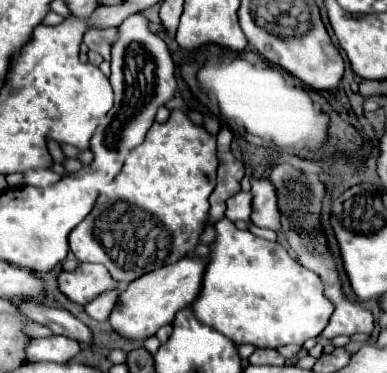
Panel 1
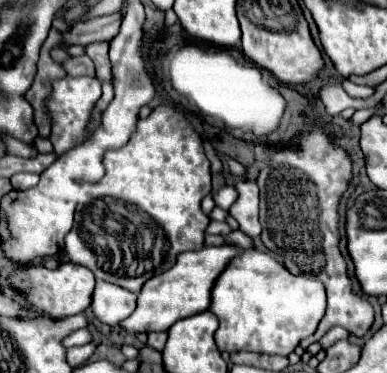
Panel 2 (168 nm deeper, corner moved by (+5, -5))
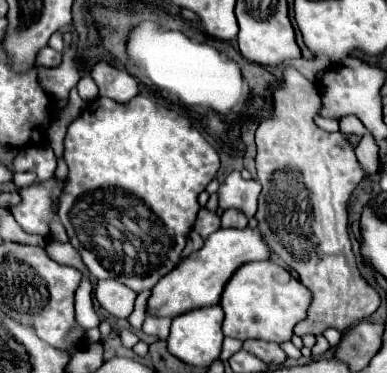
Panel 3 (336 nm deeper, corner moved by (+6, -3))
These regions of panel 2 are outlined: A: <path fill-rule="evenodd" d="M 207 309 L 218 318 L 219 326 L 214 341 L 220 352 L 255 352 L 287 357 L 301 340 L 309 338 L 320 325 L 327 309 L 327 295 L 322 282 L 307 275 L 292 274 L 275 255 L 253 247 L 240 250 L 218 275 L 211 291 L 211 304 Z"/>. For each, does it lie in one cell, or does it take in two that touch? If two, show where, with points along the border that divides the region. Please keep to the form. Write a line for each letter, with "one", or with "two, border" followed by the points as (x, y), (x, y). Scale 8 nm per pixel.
A: one

